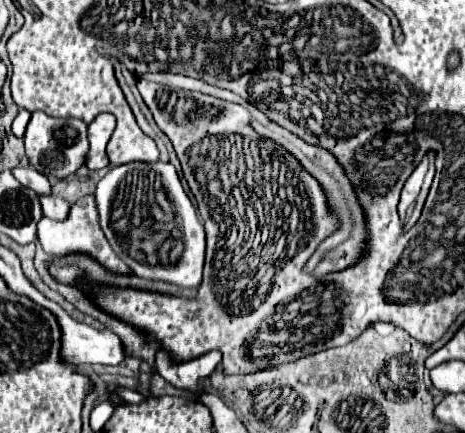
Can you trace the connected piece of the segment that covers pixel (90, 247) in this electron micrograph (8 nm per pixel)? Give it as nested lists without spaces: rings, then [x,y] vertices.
[[[83,196],[79,198],[71,210],[69,216],[65,220],[49,220],[49,218],[41,218],[37,224],[37,238],[43,246],[43,250],[51,256],[63,256],[67,252],[87,252],[89,256],[93,256],[97,262],[101,262],[103,266],[107,266],[109,270],[115,272],[125,272],[129,274],[131,268],[127,268],[121,260],[117,260],[115,252],[109,248],[109,242],[105,240],[105,234],[101,232],[101,226],[97,224],[97,208],[95,208],[95,200],[93,196]]]

